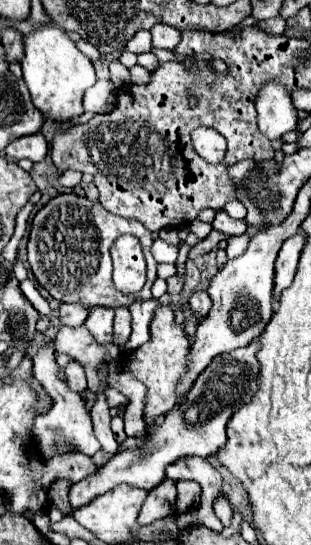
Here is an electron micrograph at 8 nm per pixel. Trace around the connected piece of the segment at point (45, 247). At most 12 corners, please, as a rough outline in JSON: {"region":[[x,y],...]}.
{"region":[[74,192],[32,220],[28,262],[60,302],[132,306],[112,282],[118,236],[142,242],[152,232]]}

